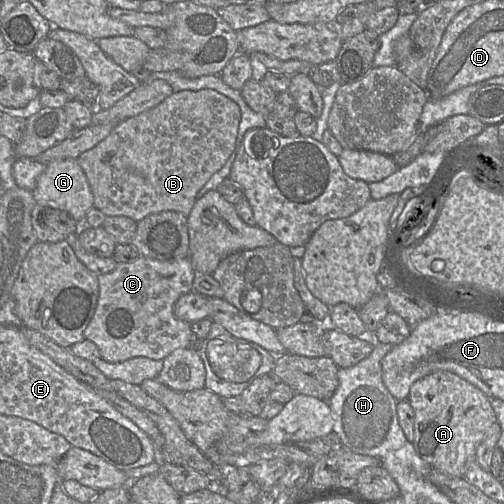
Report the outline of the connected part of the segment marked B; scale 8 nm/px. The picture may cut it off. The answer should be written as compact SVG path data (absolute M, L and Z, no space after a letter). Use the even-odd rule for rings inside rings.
M212 89L174 92L154 108L124 120L116 125L111 130L109 135L100 141L96 146L82 153L77 158L78 164L85 174L93 194L93 206L100 210L105 216L126 216L135 222L139 222L150 214L163 211L180 212L187 217L193 208L196 201L196 195L200 189L206 184L213 174L225 165L228 158L232 154L236 145L240 121L241 112L238 105L228 97Z

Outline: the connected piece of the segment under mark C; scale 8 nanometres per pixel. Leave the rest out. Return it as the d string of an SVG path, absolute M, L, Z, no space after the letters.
M140 255L132 262L118 263L116 268L112 272L98 275L99 286L98 301L94 315L84 331L85 339L93 342L99 348L101 357L105 361L110 363L120 363L135 357L147 357L153 360L163 360L165 357L167 357L176 349L190 347L194 340L194 334L192 331L191 324L180 319L177 319L174 316L174 304L182 295L187 294L193 290L192 285L195 274L196 272L194 271L188 257L178 260L161 261Z

